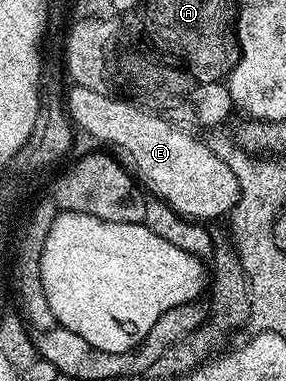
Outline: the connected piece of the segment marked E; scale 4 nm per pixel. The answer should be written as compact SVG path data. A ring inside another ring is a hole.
M77 86L71 87L71 89L70 97L68 97L68 92L64 100L69 119L79 129L82 127L92 139L99 140L102 143L99 145L109 146L111 149L118 148L117 155L124 158L125 163L133 169L147 193L153 194L157 199L163 200L168 206L175 208L181 216L199 222L211 222L210 220L216 219L217 216L225 217L234 209L234 203L238 201L236 174L232 174L229 164L217 151L213 152L204 141L194 137L197 135L163 123L163 118L151 119L143 107L139 107L137 103L131 102L129 99Z

